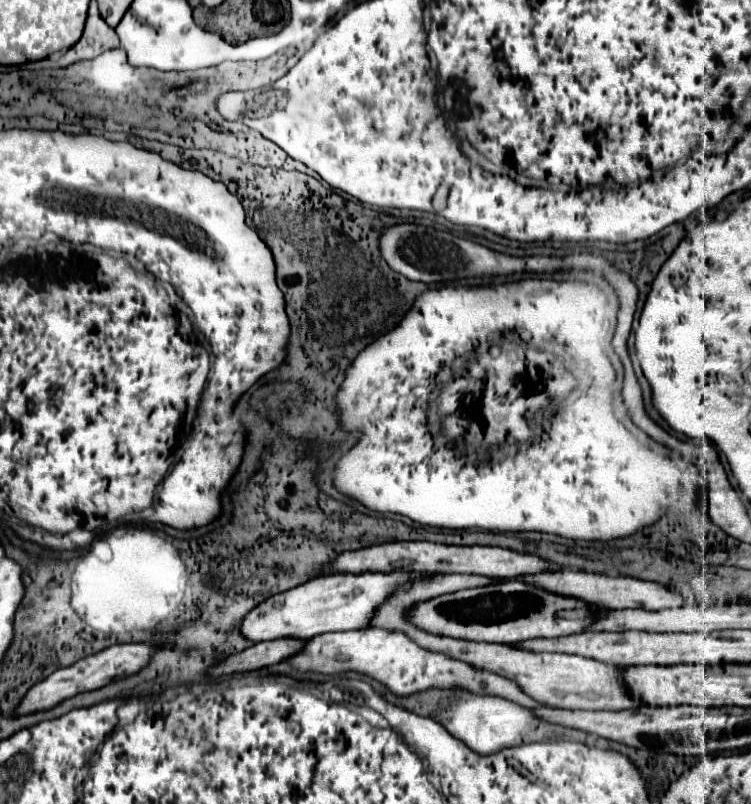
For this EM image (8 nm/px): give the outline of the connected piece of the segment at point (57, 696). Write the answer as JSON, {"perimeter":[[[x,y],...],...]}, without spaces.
{"perimeter":[[[118,644],[118,646],[110,646],[98,654],[92,654],[88,658],[78,660],[76,664],[68,666],[68,668],[60,668],[56,672],[52,672],[48,678],[40,680],[38,684],[34,684],[26,696],[22,698],[22,702],[18,704],[14,716],[26,716],[26,714],[34,714],[40,710],[50,710],[54,706],[58,706],[60,702],[80,694],[80,692],[88,692],[88,690],[96,690],[106,686],[108,682],[116,680],[116,678],[124,678],[124,676],[132,676],[136,674],[140,668],[144,668],[150,660],[150,656],[158,650],[156,644]]]}

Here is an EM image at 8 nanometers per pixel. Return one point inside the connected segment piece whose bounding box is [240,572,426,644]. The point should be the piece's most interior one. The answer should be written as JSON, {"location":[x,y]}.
{"location":[336,602]}

